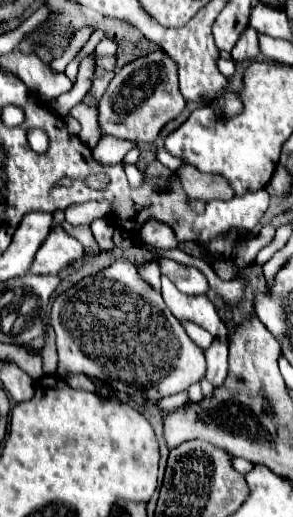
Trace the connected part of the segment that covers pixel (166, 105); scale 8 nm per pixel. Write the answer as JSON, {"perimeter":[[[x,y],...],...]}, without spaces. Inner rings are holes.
{"perimeter":[[[157,50],[125,64],[109,82],[101,102],[97,104],[99,132],[131,142],[153,142],[159,130],[183,112],[185,104],[187,102],[177,84],[175,62]]]}

